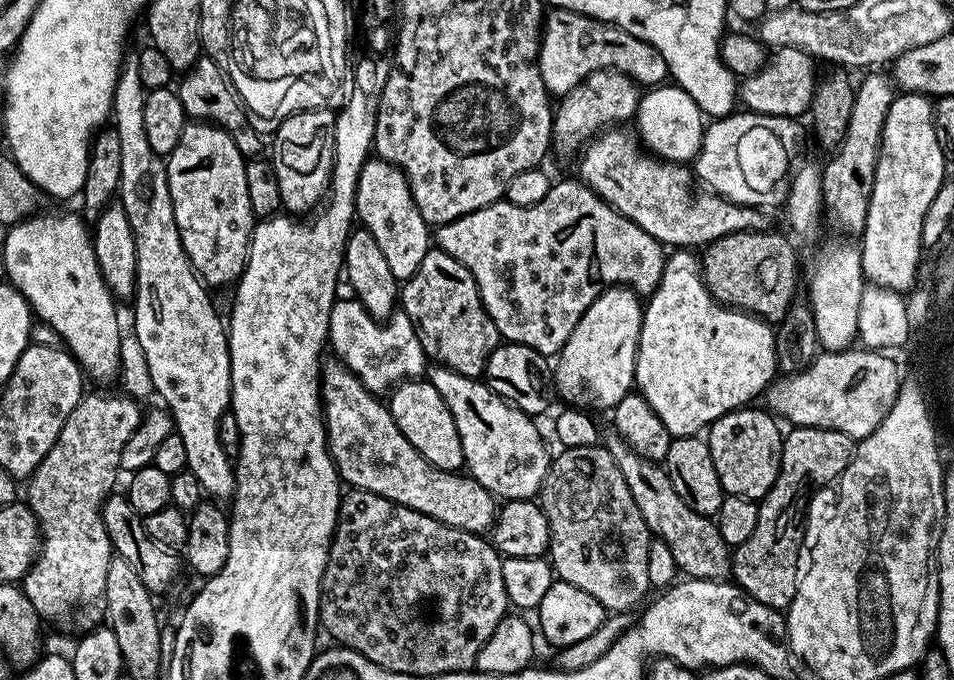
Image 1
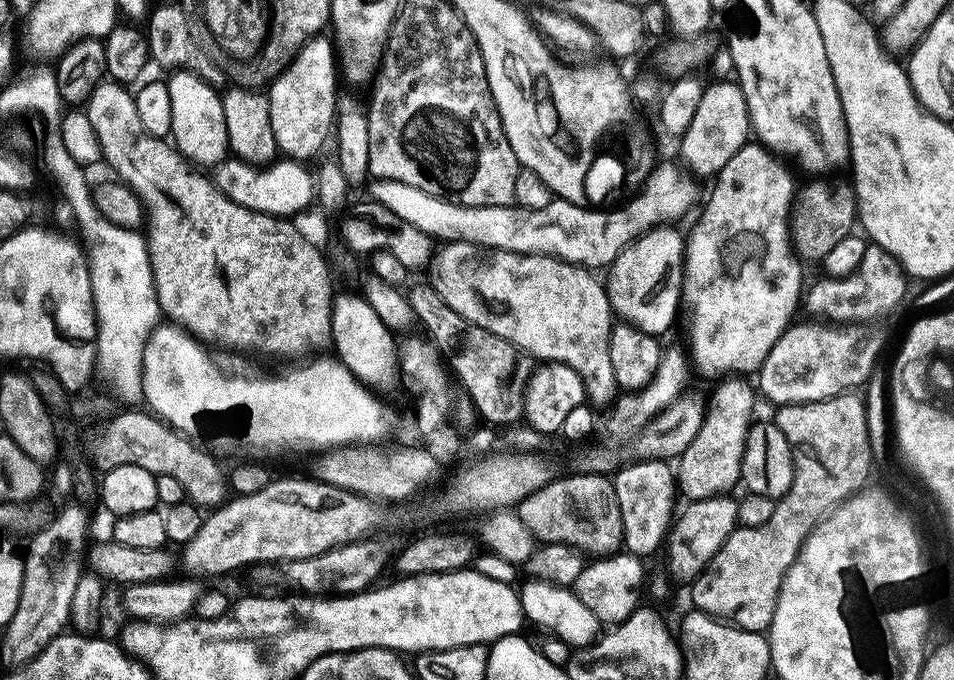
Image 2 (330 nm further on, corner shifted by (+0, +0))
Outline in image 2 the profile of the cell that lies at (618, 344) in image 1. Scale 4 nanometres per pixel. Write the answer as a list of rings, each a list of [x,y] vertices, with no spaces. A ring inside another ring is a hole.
[[[661,226],[659,228],[652,228],[644,236],[639,236],[629,248],[622,250],[622,254],[618,254],[618,258],[610,267],[607,269],[606,275],[608,275],[608,280],[606,279],[606,291],[608,294],[608,301],[612,304],[613,313],[623,323],[631,325],[640,332],[644,332],[647,336],[655,336],[657,338],[663,337],[663,332],[667,330],[672,324],[672,319],[675,318],[676,312],[678,316],[678,309],[682,304],[682,285],[684,283],[684,249],[685,249],[685,237],[683,235],[679,236],[676,233],[677,229],[672,226]]]

